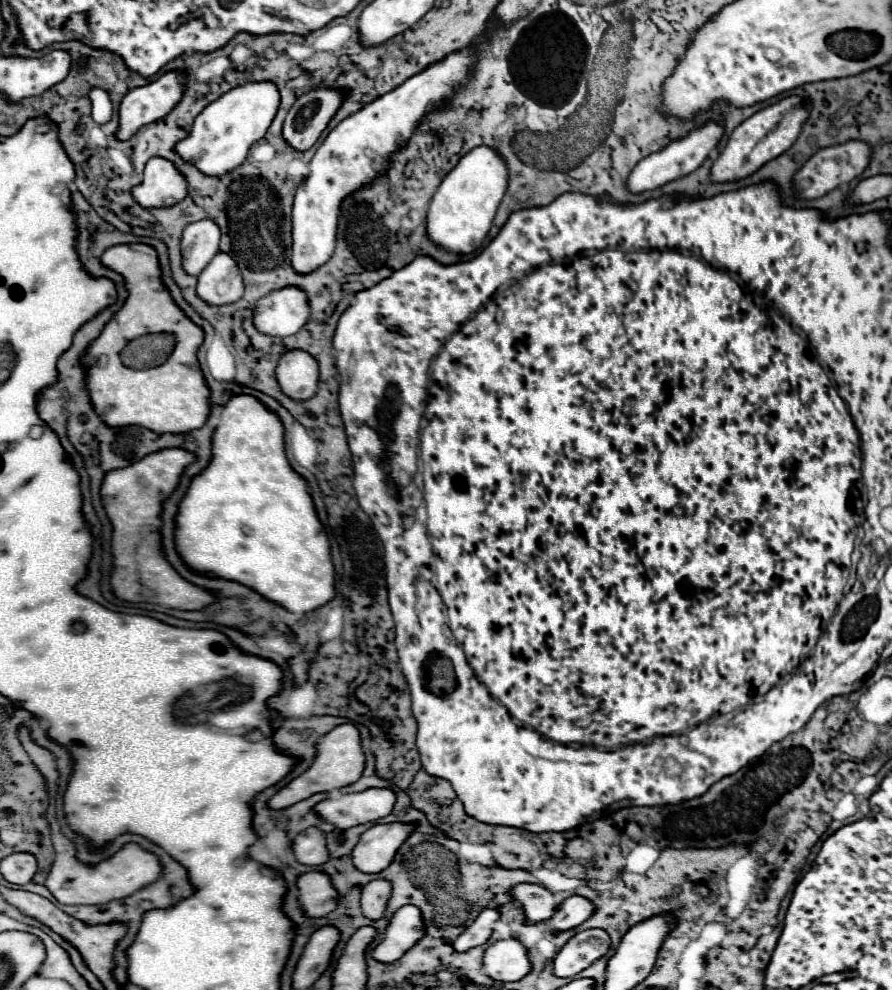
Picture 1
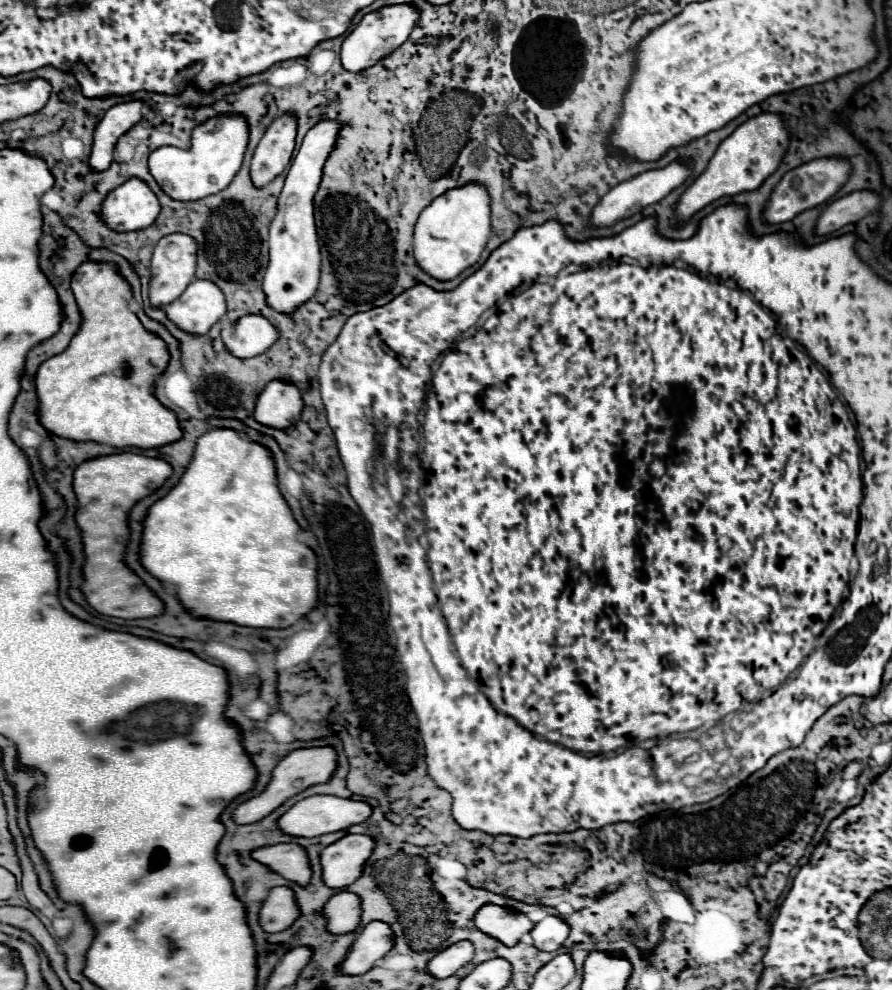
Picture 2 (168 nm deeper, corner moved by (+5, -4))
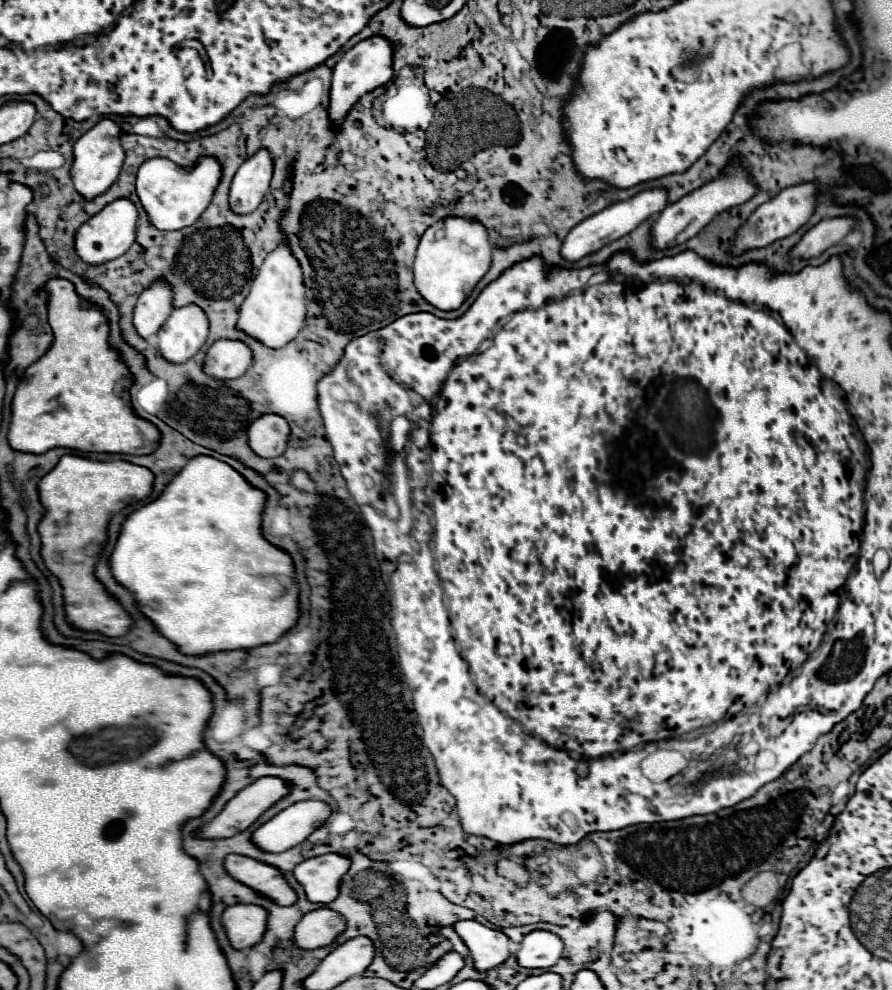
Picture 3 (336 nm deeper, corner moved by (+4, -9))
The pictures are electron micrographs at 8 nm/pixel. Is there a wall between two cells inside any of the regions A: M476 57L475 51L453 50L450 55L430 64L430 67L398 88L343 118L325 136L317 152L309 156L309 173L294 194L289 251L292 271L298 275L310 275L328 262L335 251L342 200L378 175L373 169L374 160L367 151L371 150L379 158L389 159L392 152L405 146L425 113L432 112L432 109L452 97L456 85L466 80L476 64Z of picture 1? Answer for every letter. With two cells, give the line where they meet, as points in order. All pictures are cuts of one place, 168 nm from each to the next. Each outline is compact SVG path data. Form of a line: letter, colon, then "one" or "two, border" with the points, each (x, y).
A: one

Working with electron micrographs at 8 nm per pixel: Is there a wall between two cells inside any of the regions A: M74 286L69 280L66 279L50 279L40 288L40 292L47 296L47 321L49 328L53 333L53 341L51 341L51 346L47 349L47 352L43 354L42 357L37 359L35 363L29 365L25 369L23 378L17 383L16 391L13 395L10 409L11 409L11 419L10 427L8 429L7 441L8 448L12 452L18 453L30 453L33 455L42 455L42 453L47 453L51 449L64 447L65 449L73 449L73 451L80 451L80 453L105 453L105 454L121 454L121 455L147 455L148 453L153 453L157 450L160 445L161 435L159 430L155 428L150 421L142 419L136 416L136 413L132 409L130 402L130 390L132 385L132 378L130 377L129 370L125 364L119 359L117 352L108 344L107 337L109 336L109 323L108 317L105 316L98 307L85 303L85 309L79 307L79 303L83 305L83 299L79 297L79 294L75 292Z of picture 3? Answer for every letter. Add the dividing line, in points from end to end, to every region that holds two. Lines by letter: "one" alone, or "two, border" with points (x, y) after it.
A: one

